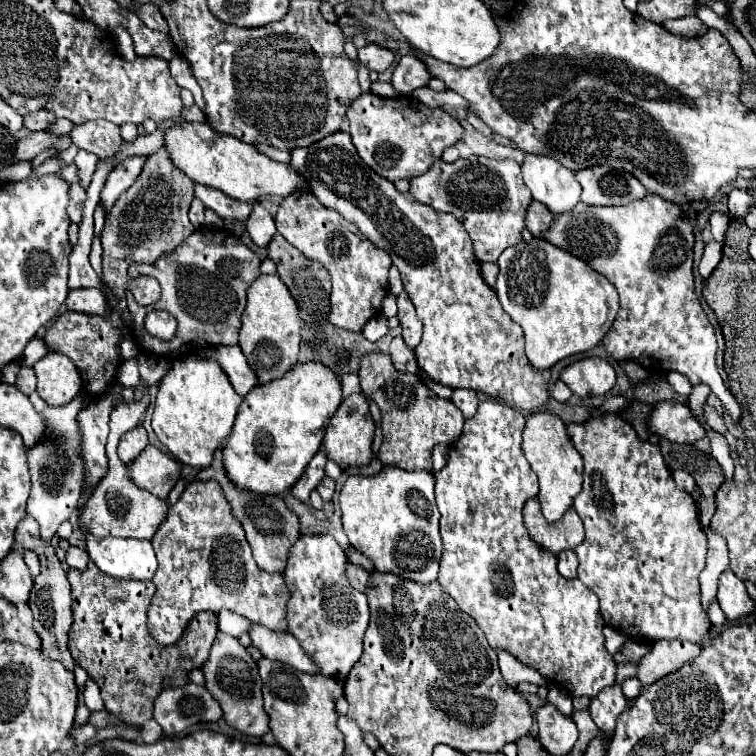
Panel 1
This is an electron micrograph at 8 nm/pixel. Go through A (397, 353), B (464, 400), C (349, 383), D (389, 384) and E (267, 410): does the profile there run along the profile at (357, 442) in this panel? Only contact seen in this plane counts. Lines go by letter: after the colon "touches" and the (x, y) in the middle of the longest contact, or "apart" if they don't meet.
A: apart
B: apart
C: touches (351, 394)
D: touches (365, 396)
E: touches (329, 423)

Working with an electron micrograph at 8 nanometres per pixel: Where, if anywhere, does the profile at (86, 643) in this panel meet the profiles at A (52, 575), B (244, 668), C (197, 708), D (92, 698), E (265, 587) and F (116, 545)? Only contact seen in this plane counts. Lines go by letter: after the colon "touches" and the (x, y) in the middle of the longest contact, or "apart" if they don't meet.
A: touches (72, 617)
B: touches (210, 649)
C: touches (153, 702)
D: touches (99, 690)
E: touches (182, 630)
F: touches (117, 578)

